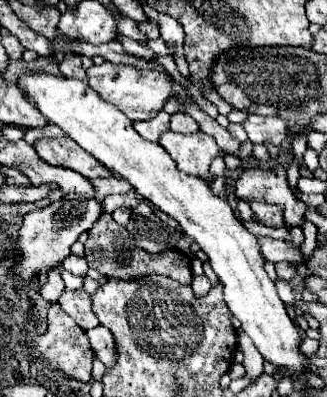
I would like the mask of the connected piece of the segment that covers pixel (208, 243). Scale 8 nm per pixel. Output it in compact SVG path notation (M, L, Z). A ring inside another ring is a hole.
M26 70L18 78L18 86L44 114L44 118L76 140L78 146L90 152L106 168L128 180L140 196L174 218L182 226L184 234L200 246L224 286L224 300L228 308L242 322L242 330L252 338L264 360L284 368L284 376L306 370L306 358L300 354L300 332L288 318L284 302L278 298L276 286L264 270L266 260L262 258L256 236L244 228L230 204L210 190L206 180L180 172L176 162L160 144L146 142L142 136L138 136L132 120L126 118L116 106L110 106L106 100L98 98L98 94L86 82L78 78L62 78L60 74L54 76Z

